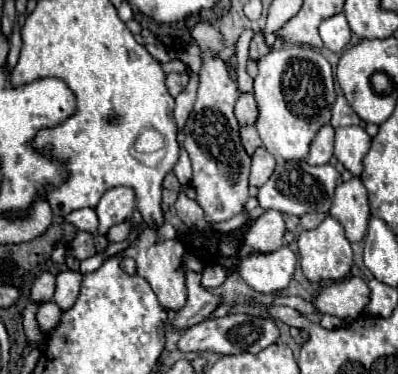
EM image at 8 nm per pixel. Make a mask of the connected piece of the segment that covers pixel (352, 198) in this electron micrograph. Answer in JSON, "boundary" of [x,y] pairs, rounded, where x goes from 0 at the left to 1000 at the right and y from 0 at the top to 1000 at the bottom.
{"boundary":[[[887,476],[882,487],[862,487],[847,497],[827,572],[862,599],[877,647],[912,642],[932,561],[922,540],[922,508],[902,476]]]}

